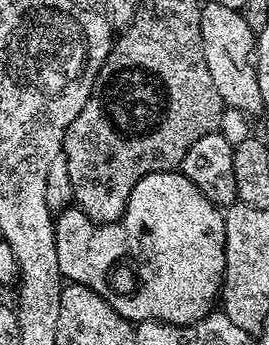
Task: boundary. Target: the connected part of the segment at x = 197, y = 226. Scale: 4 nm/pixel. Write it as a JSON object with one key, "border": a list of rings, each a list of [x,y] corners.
{"border":[[[181,171],[172,173],[153,173],[144,175],[136,187],[132,187],[132,195],[126,204],[124,215],[118,221],[108,225],[99,225],[88,215],[84,215],[77,207],[67,207],[57,214],[54,226],[56,235],[56,255],[60,259],[60,271],[67,282],[76,285],[87,285],[96,295],[100,295],[114,308],[121,317],[131,323],[140,321],[163,321],[166,325],[191,325],[196,323],[215,308],[222,291],[222,277],[226,274],[226,219],[223,210],[206,198],[204,191],[196,187]]]}

